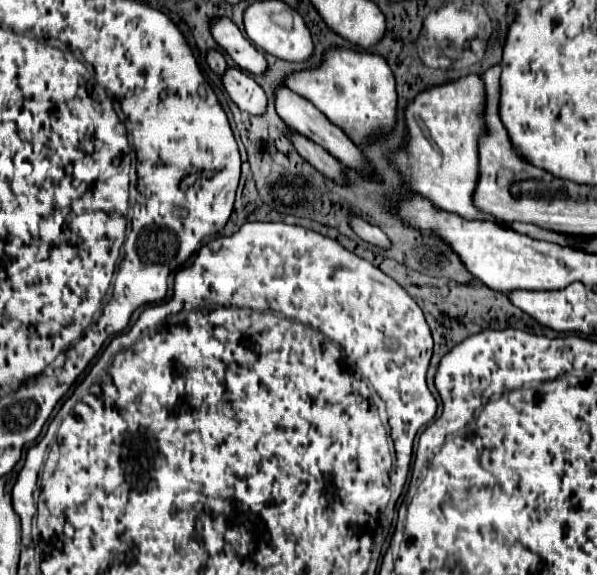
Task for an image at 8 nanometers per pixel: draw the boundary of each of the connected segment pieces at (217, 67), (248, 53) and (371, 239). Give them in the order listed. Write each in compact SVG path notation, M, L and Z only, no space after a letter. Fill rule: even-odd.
M209 51L209 53L207 53L207 63L209 63L211 71L215 71L217 75L223 75L223 73L227 71L225 57L223 57L219 51Z
M227 17L213 19L211 33L213 33L213 39L229 53L229 57L243 71L253 75L263 75L269 69L265 55L259 53L259 49L249 39L243 37L243 33L237 29L235 23L231 23L231 19Z
M353 217L353 219L351 219L351 227L353 227L353 231L355 231L363 241L367 241L367 243L371 243L371 245L375 245L375 247L381 247L381 249L389 249L389 247L391 247L389 237L387 237L379 227L373 227L373 225L365 223L365 221L359 219L359 217Z

